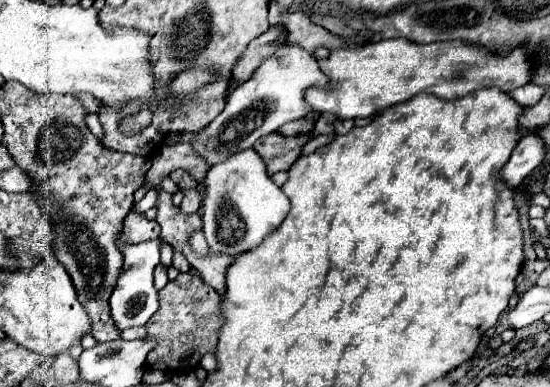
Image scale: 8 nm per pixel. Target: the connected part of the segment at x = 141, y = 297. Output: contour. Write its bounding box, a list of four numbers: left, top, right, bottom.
[109,238,161,330]

